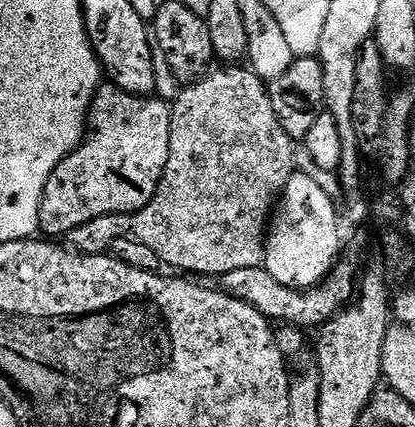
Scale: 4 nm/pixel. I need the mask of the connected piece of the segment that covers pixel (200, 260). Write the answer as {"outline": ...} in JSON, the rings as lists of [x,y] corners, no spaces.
{"outline":[[[218,68],[213,72],[206,75],[198,82],[189,83],[185,88],[179,89],[178,97],[173,103],[172,109],[170,111],[170,151],[168,152],[168,164],[164,168],[162,173],[162,179],[160,184],[156,188],[156,196],[152,196],[152,200],[145,206],[142,210],[137,210],[131,214],[113,214],[112,216],[100,216],[96,220],[88,220],[88,224],[80,224],[80,228],[72,228],[72,232],[68,232],[64,238],[68,243],[69,249],[77,250],[79,254],[105,254],[109,251],[112,244],[116,244],[116,240],[124,240],[125,238],[131,238],[132,240],[140,240],[140,244],[147,245],[148,248],[152,248],[152,252],[156,252],[156,256],[160,256],[163,267],[169,268],[171,266],[171,271],[174,272],[185,272],[190,276],[198,276],[194,274],[211,274],[211,276],[217,276],[223,274],[224,272],[233,272],[239,268],[256,268],[257,266],[262,266],[266,260],[266,235],[268,233],[268,223],[277,207],[278,199],[282,197],[284,188],[288,184],[288,180],[296,172],[296,142],[295,139],[288,136],[288,132],[284,132],[284,128],[280,128],[280,120],[276,120],[276,112],[272,108],[272,100],[270,99],[270,92],[267,83],[262,81],[260,76],[256,76],[254,71],[249,68],[243,68],[243,70],[238,70],[242,68]]]}

